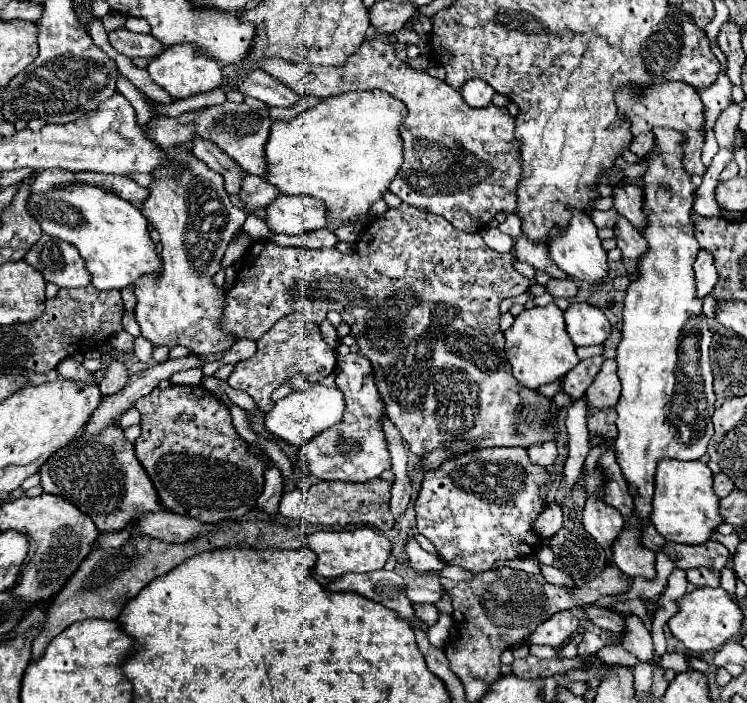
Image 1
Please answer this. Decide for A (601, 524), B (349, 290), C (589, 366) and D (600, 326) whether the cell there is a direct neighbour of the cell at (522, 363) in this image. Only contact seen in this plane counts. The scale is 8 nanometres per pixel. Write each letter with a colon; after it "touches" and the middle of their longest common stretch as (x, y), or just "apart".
A: apart
B: touches (511, 367)
C: touches (573, 367)
D: touches (567, 331)

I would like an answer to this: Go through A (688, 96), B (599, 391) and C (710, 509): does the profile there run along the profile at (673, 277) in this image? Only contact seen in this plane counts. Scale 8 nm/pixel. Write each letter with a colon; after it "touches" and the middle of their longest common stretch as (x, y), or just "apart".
A: touches (680, 145)
B: touches (619, 382)
C: touches (655, 473)

